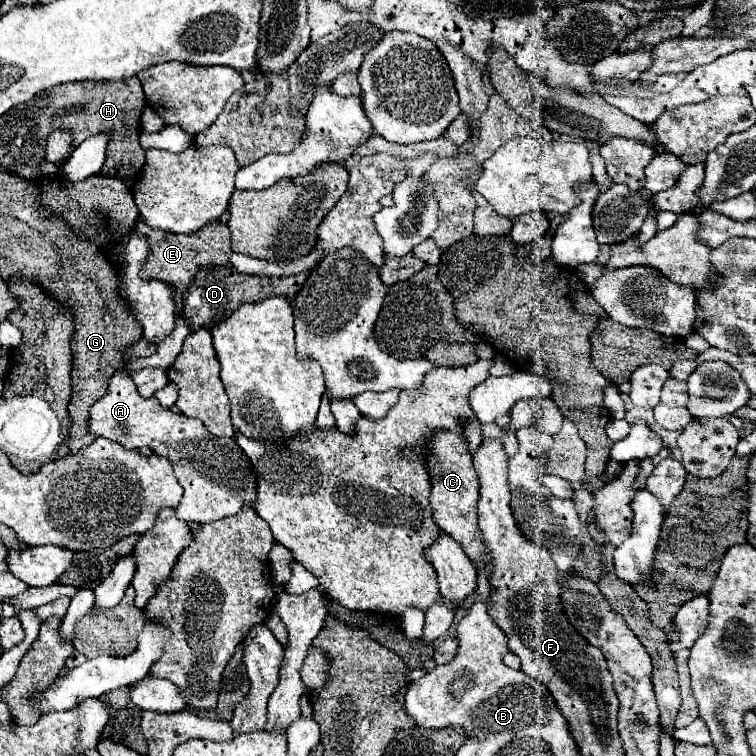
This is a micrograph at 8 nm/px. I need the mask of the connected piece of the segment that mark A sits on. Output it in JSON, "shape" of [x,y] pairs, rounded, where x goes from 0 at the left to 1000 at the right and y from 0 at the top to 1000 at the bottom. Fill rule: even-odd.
{"shape":[[[190,447],[167,460],[164,487],[146,500],[140,521],[119,540],[119,574],[146,579],[148,585],[161,587],[167,595],[196,593],[201,601],[222,606],[230,616],[230,627],[238,643],[243,646],[241,661],[233,669],[233,680],[243,690],[283,690],[315,680],[323,667],[333,669],[336,624],[310,579],[283,577],[262,556],[220,542],[206,526],[188,526],[183,521],[169,491],[183,474],[201,471],[204,466],[206,458]]]}

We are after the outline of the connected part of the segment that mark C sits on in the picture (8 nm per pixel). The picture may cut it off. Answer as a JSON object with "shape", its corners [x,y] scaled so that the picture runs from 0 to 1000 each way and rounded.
{"shape":[[[579,574],[579,579],[569,585],[566,616],[569,616],[569,638],[571,638],[569,664],[574,669],[574,688],[593,709],[598,709],[614,725],[614,730],[624,741],[638,741],[643,746],[643,757],[648,759],[648,738],[638,717],[638,704],[632,701],[632,680],[630,680],[635,640],[632,640],[630,622],[624,616],[619,585],[611,585],[606,574]]]}

